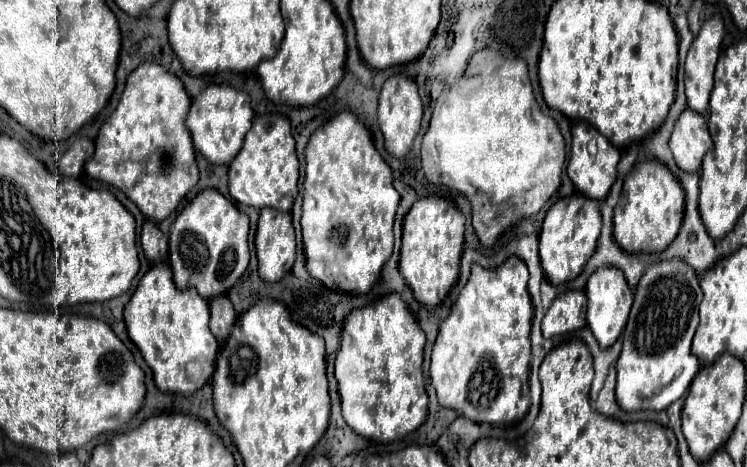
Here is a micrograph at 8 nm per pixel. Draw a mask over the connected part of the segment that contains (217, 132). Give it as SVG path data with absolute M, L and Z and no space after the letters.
M212 84L196 98L192 98L192 106L186 116L186 128L192 134L196 152L204 154L208 162L230 164L242 148L244 136L252 126L252 116L254 112L250 106L250 96L246 92L240 92L230 84Z

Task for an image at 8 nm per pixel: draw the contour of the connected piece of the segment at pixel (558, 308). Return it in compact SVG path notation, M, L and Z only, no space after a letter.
M568 290L554 298L542 320L544 338L562 336L586 326L586 296L580 290Z

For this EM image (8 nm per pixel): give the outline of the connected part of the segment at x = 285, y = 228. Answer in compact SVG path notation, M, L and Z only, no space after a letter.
M262 208L254 244L258 256L258 274L266 282L280 280L292 268L296 258L294 242L292 216L288 212Z

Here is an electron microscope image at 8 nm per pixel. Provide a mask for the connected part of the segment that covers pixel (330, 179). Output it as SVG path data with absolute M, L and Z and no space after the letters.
M344 110L330 122L320 126L308 140L304 150L306 178L304 178L304 204L302 204L302 242L306 254L308 272L324 286L348 294L368 294L378 280L382 266L392 254L394 246L394 214L400 196L394 188L394 176L390 166L382 160L370 140L370 132L362 120Z

